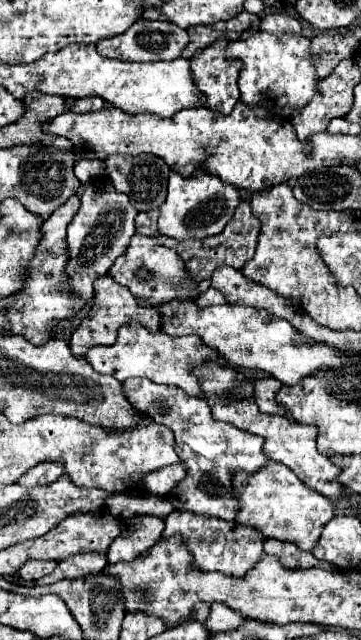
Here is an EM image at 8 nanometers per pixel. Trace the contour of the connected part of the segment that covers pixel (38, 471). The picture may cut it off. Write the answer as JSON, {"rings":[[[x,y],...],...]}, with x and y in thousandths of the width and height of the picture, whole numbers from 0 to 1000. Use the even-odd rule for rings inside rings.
{"rings":[[[125,720],[108,723],[97,730],[86,730],[58,748],[53,755],[69,761],[97,761],[97,758],[130,758],[147,748],[158,748],[163,742],[175,742],[175,723],[169,720]]]}

